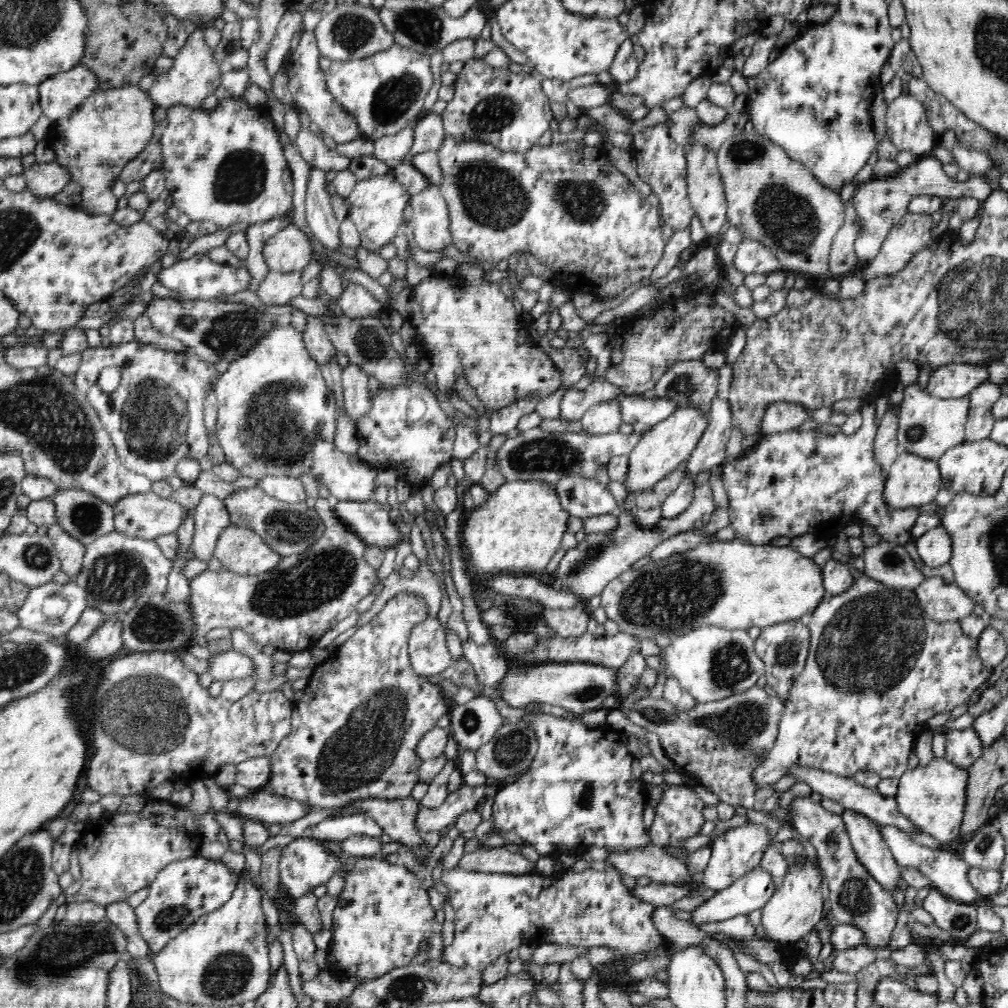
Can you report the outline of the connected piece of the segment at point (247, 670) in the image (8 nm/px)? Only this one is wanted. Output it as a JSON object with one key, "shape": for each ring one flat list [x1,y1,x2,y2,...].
{"shape":[[234,649,210,654,208,658,208,672,214,681,230,681,237,679,255,678,256,665,254,659,244,655]]}

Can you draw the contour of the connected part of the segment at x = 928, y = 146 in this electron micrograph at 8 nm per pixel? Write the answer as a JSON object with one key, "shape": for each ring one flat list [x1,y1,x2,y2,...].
{"shape":[[902,93,889,104,885,128,887,138,899,152,911,152,918,159,931,154,939,141,928,123,922,102,908,93]]}

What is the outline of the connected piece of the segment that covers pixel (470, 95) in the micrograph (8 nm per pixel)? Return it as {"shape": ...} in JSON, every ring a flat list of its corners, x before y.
{"shape":[[474,58,464,64,453,84,454,98,441,115,445,134,461,140,478,140,488,142,503,152,524,154,536,145,540,137,549,129,553,129,553,113,551,102,543,92,542,78,525,73,516,74,509,68,491,68,483,59]]}

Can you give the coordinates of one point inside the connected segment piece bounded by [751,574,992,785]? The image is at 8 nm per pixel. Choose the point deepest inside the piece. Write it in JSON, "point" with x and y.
{"point":[877,669]}

